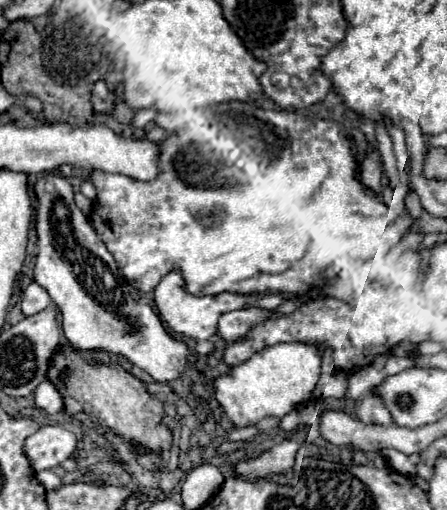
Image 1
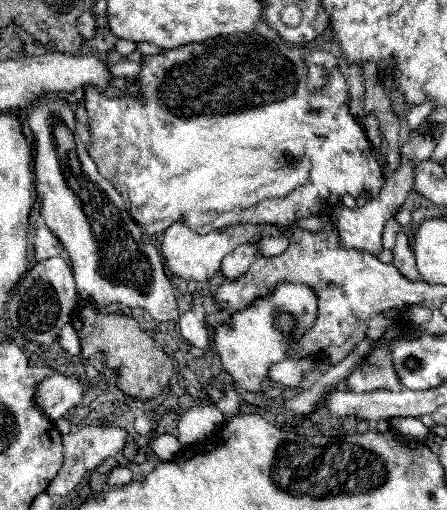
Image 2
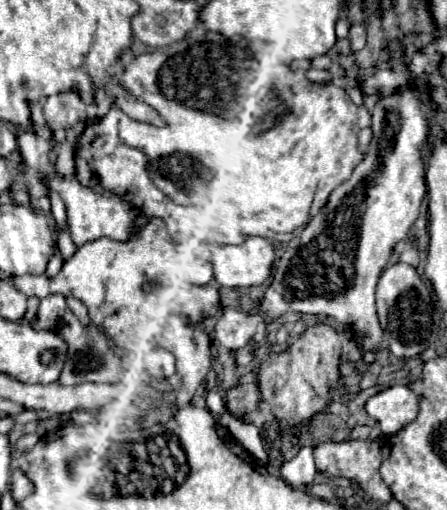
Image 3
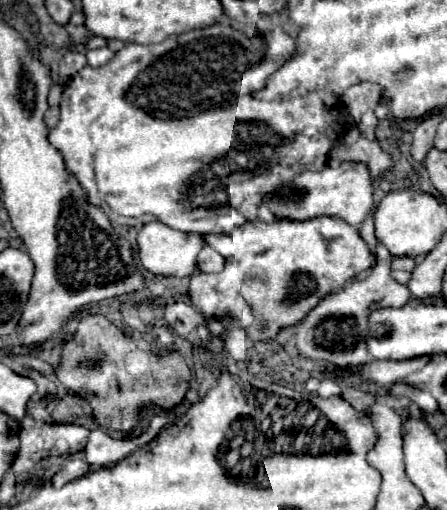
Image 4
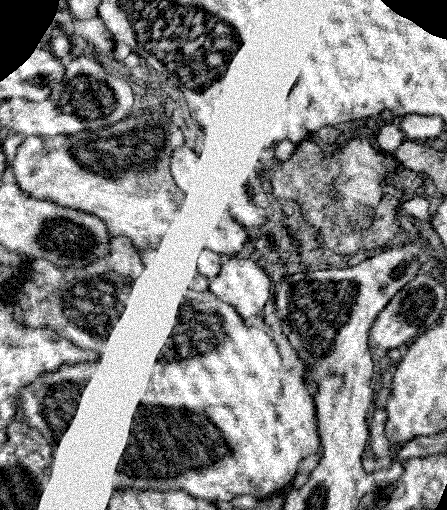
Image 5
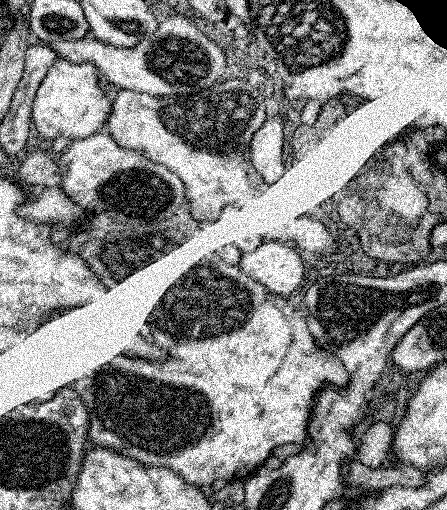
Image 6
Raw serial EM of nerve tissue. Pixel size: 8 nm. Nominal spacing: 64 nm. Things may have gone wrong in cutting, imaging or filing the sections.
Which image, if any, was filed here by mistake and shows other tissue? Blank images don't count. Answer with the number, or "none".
none

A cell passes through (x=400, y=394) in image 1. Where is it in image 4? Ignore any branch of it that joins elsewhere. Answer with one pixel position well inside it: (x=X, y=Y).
(x=425, y=325)

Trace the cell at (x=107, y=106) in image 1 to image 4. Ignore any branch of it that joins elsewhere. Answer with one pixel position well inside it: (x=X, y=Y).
(x=58, y=4)

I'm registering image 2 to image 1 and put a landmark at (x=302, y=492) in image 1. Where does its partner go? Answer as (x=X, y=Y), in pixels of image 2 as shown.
(x=307, y=474)

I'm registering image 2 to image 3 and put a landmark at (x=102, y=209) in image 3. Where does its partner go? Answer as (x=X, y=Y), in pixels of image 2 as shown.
(x=353, y=220)

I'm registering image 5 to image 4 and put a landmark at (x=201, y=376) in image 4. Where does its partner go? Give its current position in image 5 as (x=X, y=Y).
(x=270, y=165)

